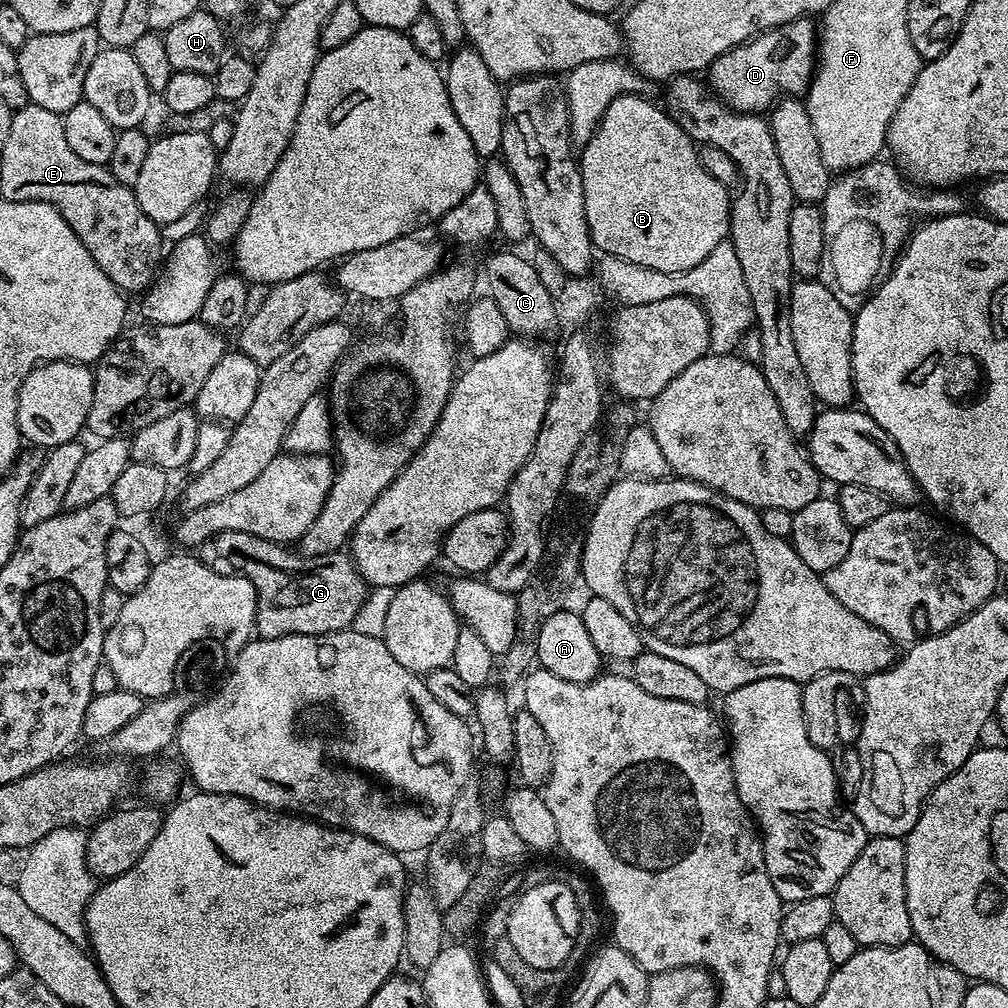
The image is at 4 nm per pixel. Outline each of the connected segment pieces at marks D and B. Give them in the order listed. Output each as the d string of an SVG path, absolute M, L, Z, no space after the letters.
M801 18L786 22L777 28L769 28L767 32L757 32L745 44L740 44L719 56L706 72L706 80L713 93L735 112L757 114L767 113L781 97L799 97L807 93L818 59L818 28L812 23L811 19Z
M641 96L614 98L581 152L584 153L579 153L578 163L586 198L586 222L593 245L599 251L601 248L604 256L617 256L659 272L685 272L706 259L714 246L729 239L728 223L732 217L729 189L706 174L697 145L659 103Z

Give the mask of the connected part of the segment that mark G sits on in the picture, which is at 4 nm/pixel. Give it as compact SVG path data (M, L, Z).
M226 530L206 538L198 549L198 559L214 574L244 576L256 591L255 635L262 640L283 636L324 636L328 632L342 632L351 625L359 608L367 599L370 588L356 563L347 551L337 550L321 556L306 556L291 547L275 544L266 538L251 536L238 530Z

